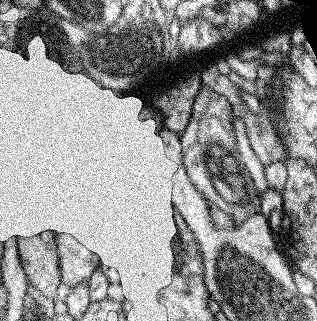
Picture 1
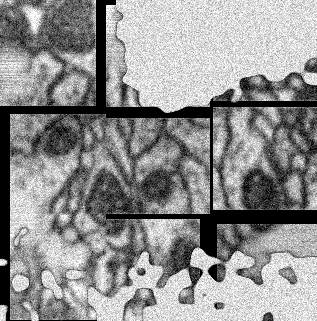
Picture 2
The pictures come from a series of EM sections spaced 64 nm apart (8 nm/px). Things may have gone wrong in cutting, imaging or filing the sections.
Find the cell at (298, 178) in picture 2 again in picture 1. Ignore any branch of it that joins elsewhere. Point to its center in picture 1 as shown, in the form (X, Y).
(271, 201)

